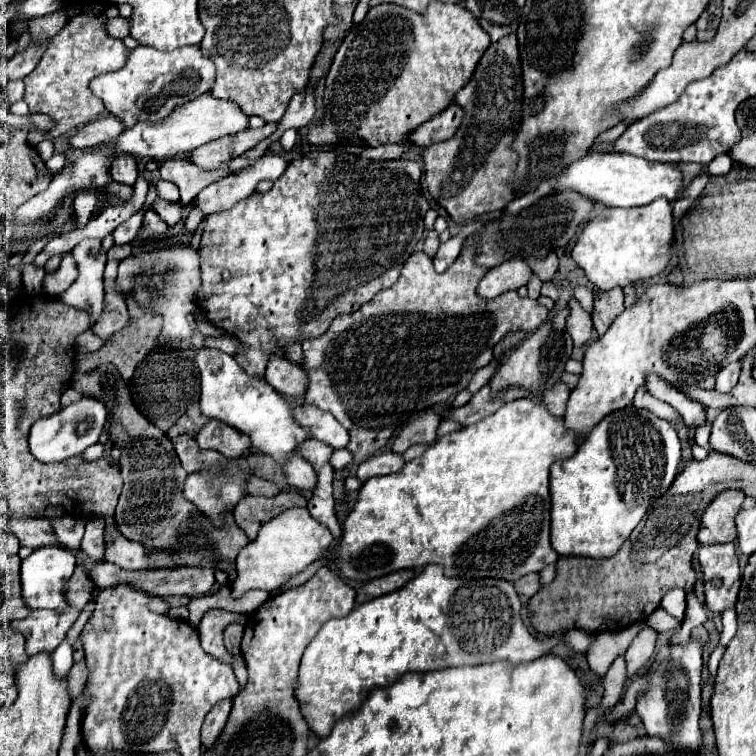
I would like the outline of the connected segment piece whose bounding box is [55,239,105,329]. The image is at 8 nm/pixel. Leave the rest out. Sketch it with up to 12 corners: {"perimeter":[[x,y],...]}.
{"perimeter":[[85,239],[71,251],[79,277],[55,295],[89,311],[91,329],[103,311],[105,251]]}

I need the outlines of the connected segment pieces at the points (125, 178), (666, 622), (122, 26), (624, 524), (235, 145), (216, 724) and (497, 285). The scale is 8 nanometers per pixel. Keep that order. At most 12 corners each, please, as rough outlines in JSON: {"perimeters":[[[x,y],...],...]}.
{"perimeters":[[[117,155],[109,167],[113,181],[133,185],[137,163]],[[661,607],[647,619],[657,631],[673,631],[679,621],[669,617]],[[109,19],[107,33],[119,39],[129,35],[129,19]],[[607,415],[551,465],[551,545],[613,557],[679,473],[665,419]],[[277,123],[215,139],[197,147],[191,161],[215,169],[267,139]],[[219,701],[205,717],[201,743],[209,749],[223,731],[231,701]],[[509,259],[485,273],[477,295],[493,299],[529,283],[523,259]]]}

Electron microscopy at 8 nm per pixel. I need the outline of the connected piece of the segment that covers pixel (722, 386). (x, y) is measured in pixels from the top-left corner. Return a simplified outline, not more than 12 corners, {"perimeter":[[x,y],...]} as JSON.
{"perimeter":[[741,361],[717,373],[715,391],[729,393],[739,381]]}

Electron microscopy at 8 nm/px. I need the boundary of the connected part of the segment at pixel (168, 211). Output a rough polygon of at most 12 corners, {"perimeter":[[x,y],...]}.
{"perimeter":[[155,199],[155,211],[169,227],[183,217],[183,205]]}

